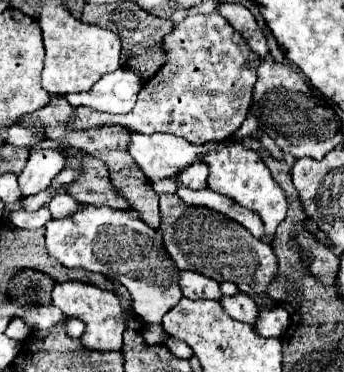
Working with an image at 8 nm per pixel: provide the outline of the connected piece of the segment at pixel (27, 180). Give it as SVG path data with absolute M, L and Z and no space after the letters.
M48 148L48 150L32 150L26 168L18 174L18 184L22 198L42 192L50 186L52 178L64 168L62 148Z

